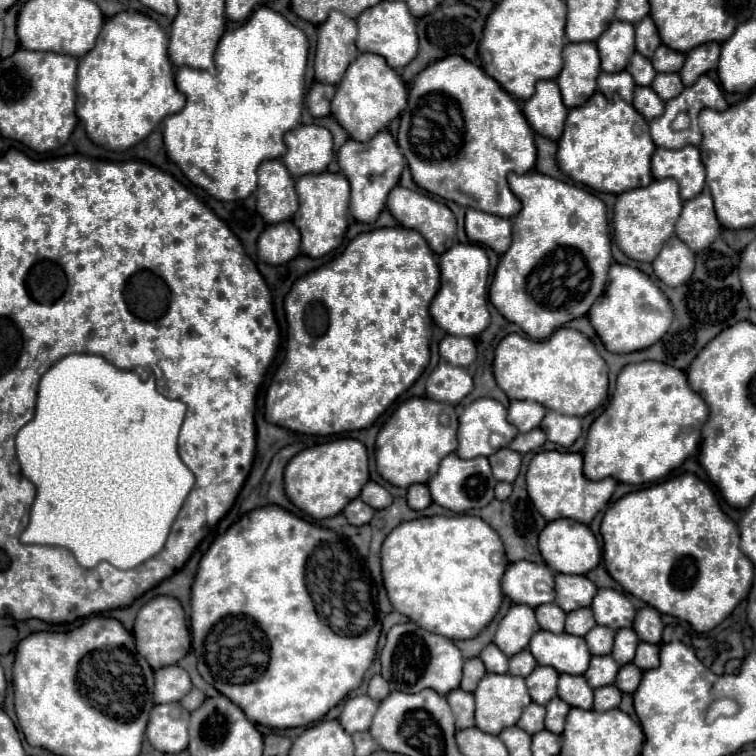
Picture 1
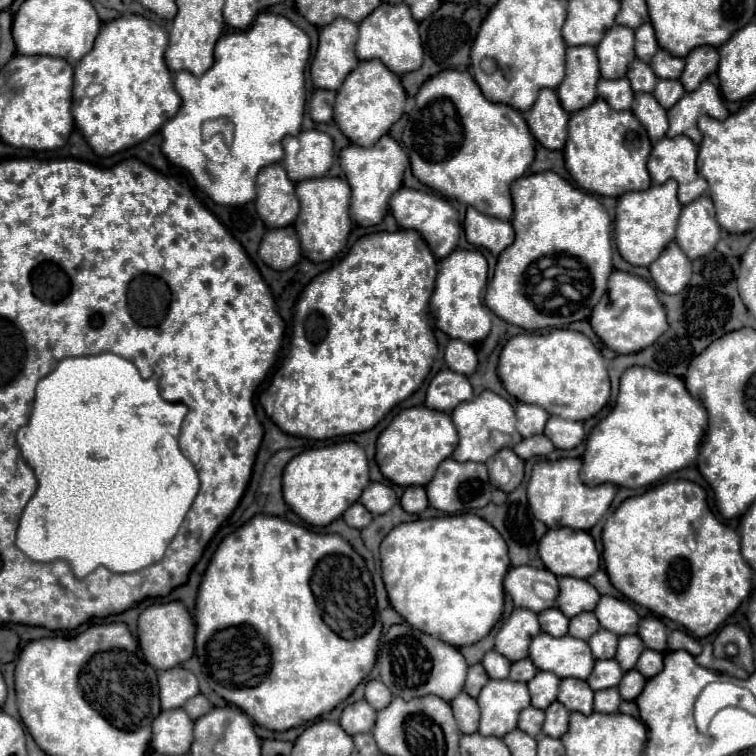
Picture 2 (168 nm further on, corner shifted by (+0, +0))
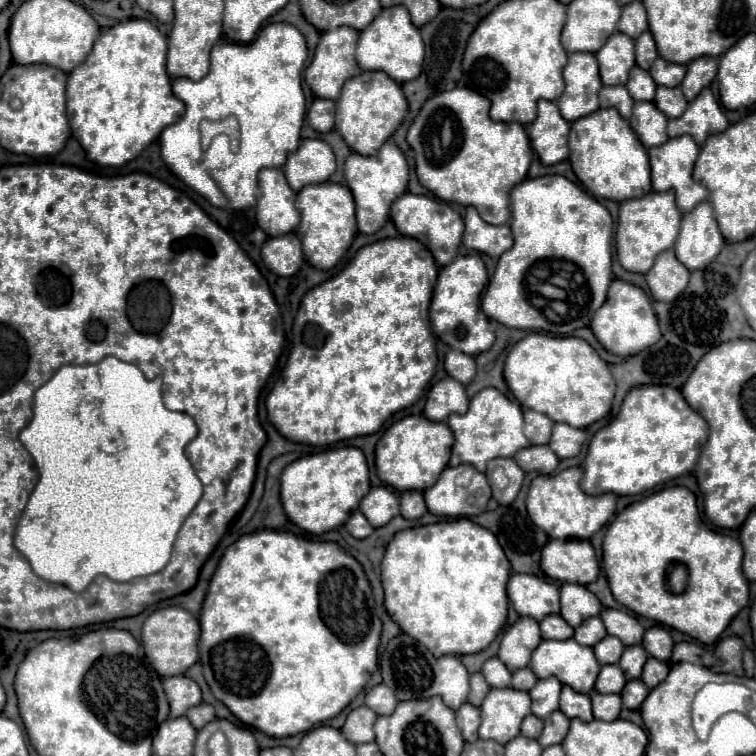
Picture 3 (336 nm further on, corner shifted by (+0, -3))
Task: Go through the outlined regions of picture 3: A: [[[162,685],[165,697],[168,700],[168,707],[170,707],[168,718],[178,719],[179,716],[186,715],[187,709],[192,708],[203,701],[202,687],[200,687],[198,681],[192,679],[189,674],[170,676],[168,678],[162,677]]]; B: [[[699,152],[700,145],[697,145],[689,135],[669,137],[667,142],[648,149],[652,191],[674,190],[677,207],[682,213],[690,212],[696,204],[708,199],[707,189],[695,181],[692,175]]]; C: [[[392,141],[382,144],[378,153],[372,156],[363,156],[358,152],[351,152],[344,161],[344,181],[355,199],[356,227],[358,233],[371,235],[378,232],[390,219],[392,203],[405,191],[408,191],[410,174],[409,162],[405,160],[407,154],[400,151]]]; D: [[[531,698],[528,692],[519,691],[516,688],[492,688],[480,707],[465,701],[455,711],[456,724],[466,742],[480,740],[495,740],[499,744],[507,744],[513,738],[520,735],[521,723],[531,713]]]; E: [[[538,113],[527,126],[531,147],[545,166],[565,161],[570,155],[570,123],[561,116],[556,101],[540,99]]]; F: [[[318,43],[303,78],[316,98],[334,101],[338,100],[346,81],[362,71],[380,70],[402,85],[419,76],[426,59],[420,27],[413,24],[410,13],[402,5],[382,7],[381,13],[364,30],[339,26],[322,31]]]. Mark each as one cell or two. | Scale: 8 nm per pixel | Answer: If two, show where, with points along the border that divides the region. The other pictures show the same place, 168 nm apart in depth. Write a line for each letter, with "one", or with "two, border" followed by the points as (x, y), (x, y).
A: one
B: one
C: one
D: two, border (479, 707), (480, 723), (477, 728), (478, 738)
E: one
F: two, border (360, 31), (355, 45), (354, 58), (362, 70)

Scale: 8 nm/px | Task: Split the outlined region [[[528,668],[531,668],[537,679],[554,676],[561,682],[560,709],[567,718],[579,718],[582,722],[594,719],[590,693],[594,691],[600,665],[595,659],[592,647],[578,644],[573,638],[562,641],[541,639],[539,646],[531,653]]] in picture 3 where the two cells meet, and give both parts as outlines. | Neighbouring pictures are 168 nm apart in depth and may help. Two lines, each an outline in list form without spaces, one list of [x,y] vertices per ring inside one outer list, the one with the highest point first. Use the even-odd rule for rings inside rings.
[[[573,638],[562,641],[541,639],[539,646],[531,653],[528,668],[531,668],[537,679],[554,676],[562,685],[571,686],[583,694],[594,691],[595,681],[600,672],[600,665],[595,659],[593,648],[578,644]]]
[[[562,685],[560,709],[569,719],[579,718],[582,722],[594,719],[590,694],[577,692],[571,686]]]

